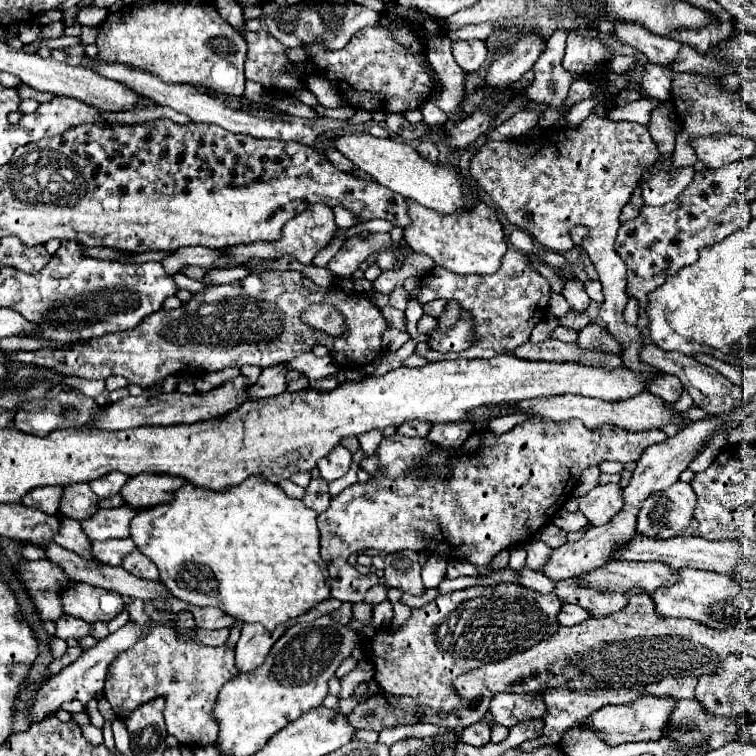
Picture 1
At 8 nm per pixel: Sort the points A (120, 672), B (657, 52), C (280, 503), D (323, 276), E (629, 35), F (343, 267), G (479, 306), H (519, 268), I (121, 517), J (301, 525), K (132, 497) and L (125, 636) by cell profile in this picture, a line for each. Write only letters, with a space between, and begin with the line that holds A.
A
B E
C J
D
F
G H
I
K
L

